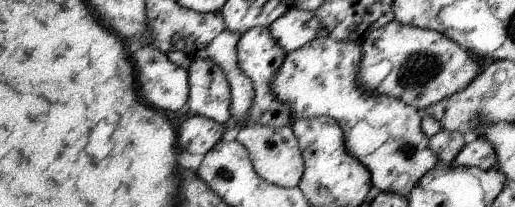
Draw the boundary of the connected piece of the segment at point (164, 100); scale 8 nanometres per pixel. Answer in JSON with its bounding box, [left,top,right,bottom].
[133,44,190,112]

